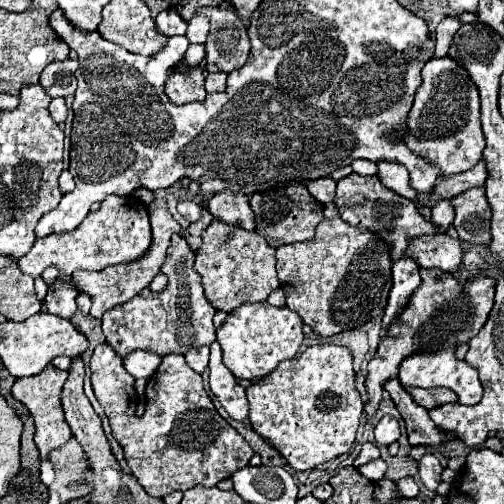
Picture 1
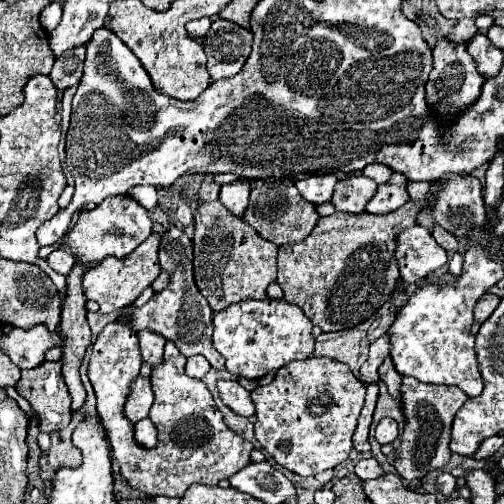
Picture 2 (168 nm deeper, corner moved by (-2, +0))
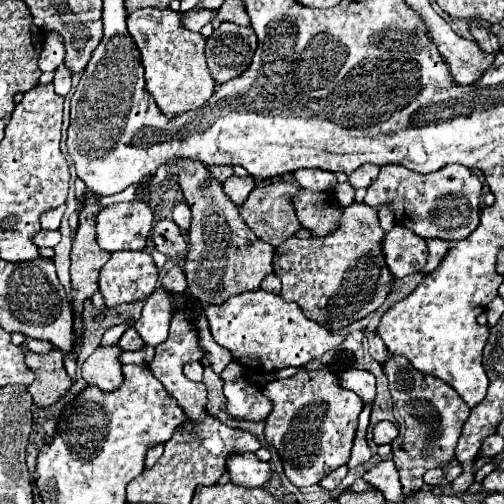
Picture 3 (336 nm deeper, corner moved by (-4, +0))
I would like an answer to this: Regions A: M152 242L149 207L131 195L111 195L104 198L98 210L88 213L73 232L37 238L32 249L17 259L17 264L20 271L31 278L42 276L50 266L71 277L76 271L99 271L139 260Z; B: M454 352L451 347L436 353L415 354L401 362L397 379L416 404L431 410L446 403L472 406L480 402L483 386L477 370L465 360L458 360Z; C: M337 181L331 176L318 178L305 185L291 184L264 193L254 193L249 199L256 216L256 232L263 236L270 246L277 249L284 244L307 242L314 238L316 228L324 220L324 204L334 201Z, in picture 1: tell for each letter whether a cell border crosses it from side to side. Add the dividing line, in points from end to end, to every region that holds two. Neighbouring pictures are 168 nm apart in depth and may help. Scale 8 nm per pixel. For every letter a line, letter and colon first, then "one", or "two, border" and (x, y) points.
A: one
B: two, border (404, 388), (409, 385), (424, 388), (442, 386), (449, 388), (456, 395), (457, 403)
C: two, border (306, 184), (311, 194), (323, 205)

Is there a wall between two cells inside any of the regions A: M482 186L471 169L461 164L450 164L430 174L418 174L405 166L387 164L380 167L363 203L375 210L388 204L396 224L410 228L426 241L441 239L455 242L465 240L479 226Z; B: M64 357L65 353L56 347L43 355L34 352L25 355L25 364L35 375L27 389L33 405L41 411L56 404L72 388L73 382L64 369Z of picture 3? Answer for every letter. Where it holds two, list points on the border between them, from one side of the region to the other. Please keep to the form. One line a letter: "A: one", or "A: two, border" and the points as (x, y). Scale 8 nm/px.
A: one
B: one

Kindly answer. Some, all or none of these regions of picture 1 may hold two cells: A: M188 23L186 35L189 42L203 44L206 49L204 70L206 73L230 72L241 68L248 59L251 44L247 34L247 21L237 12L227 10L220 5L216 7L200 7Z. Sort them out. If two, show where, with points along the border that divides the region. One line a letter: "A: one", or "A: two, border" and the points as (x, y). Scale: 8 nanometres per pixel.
A: two, border (195, 15), (201, 14), (209, 24), (204, 44)

